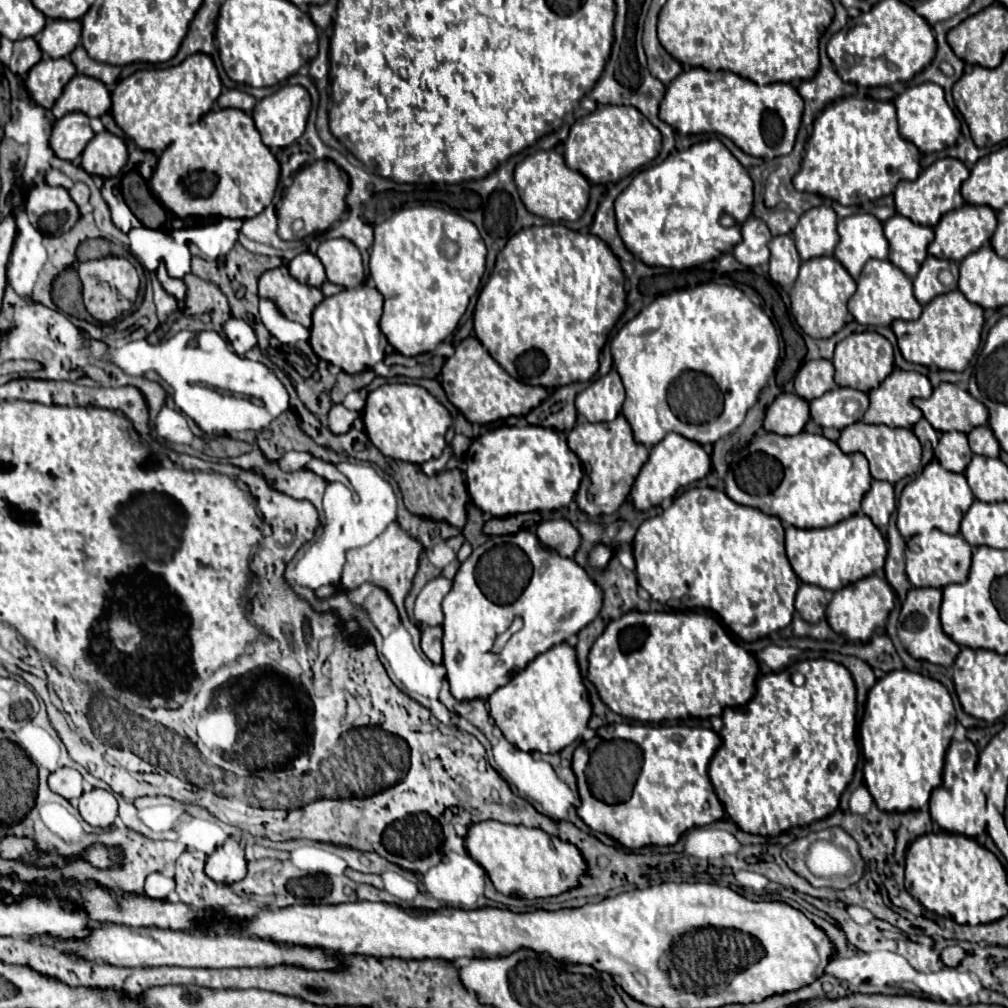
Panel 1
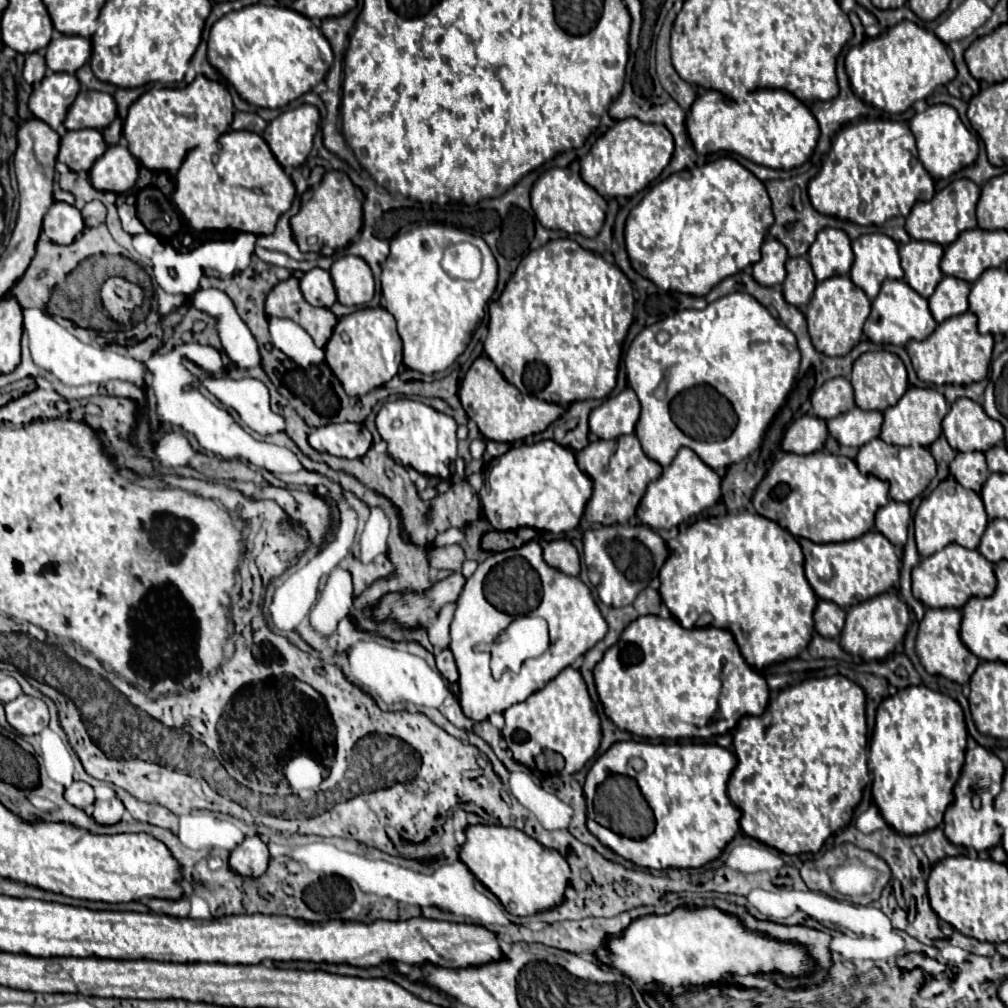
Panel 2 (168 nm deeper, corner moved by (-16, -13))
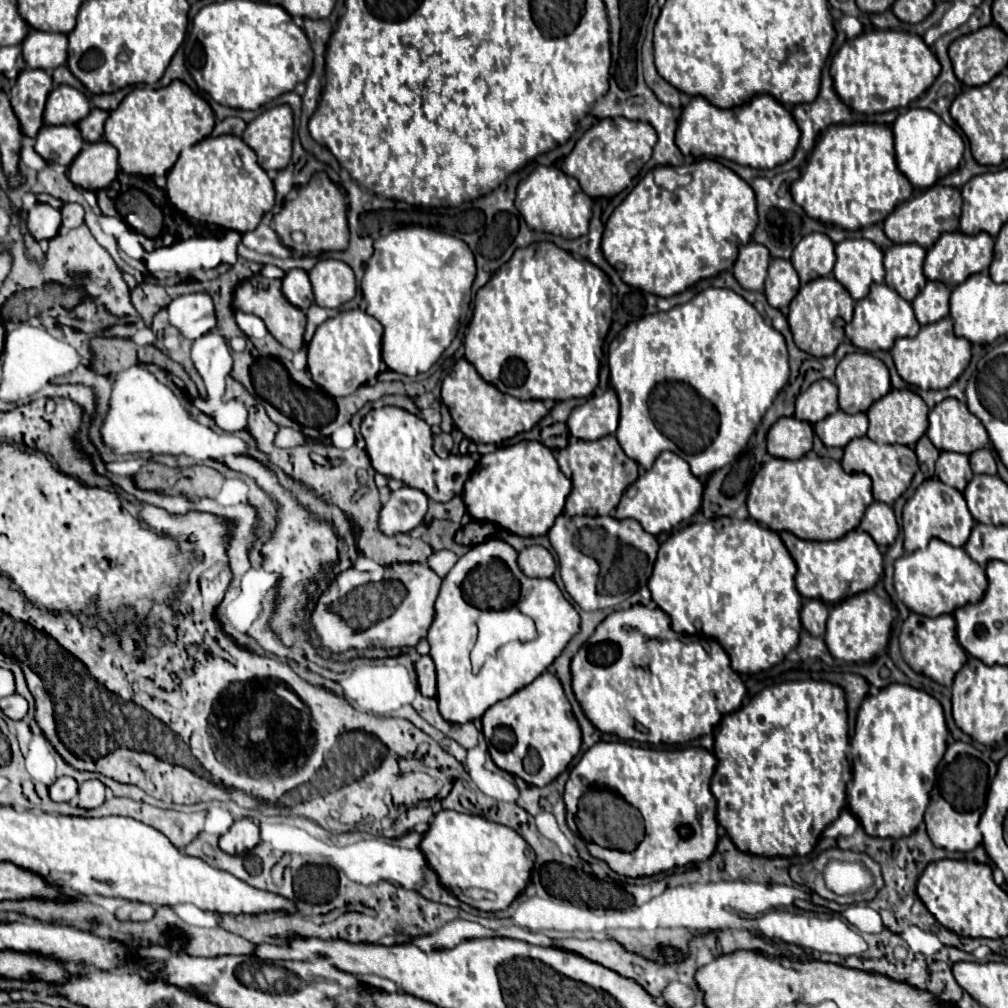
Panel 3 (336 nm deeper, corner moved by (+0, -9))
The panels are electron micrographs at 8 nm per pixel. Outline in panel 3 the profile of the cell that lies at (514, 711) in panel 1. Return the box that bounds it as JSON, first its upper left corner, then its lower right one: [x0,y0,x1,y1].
[482,672,582,788]

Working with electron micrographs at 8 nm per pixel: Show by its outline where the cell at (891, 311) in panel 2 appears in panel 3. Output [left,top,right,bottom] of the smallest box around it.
[844,284,920,352]

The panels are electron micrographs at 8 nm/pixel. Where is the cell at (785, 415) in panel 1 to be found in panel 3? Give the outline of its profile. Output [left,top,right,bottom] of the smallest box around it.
[768,418,812,460]

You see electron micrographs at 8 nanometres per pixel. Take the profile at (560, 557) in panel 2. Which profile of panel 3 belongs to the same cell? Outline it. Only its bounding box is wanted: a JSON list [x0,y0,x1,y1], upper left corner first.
[518,546,556,578]

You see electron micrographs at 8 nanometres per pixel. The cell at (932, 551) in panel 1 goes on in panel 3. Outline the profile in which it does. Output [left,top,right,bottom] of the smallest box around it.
[894,538,988,618]

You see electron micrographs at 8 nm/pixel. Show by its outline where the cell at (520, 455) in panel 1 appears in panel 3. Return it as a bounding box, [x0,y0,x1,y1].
[462,440,572,538]

